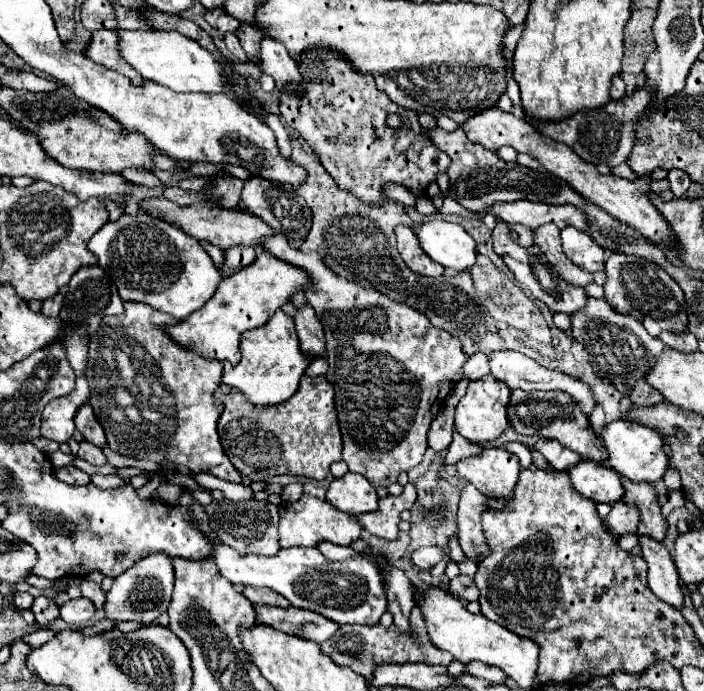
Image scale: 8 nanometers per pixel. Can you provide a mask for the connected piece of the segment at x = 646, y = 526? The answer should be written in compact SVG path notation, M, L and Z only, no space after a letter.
M622 478L624 486L624 498L622 502L626 506L636 506L640 512L640 526L638 534L648 534L654 540L662 540L666 534L666 518L660 514L660 504L656 500L656 490L652 484L634 484L628 478Z

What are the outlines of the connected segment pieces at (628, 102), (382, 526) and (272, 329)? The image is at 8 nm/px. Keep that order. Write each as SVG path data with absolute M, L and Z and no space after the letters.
M640 88L636 92L632 92L630 96L622 98L620 102L610 100L606 106L596 108L596 110L582 110L578 114L574 114L572 118L566 118L564 122L532 122L542 134L548 134L550 138L568 144L576 154L580 154L580 158L584 158L586 162L594 162L598 164L606 164L610 168L620 166L628 160L628 154L634 148L636 142L636 126L640 122L640 116L644 116L646 106L650 102L650 92L646 88Z
M408 482L400 496L386 496L386 498L382 498L376 512L360 514L360 516L356 516L356 520L370 534L386 538L386 540L396 540L398 532L400 532L398 530L400 514L404 510L412 510L414 502L416 502L416 488L414 488L414 484Z
M278 310L268 324L244 332L240 340L240 352L242 360L238 364L230 364L228 360L224 362L222 382L242 390L252 404L260 406L286 402L296 392L298 382L306 366L310 364L310 360L304 358L304 354L300 352L294 320L286 316L282 310Z

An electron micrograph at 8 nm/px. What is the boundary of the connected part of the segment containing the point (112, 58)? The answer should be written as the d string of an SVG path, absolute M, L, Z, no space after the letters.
M96 30L92 34L92 40L90 40L90 46L88 46L88 52L86 56L96 62L96 64L102 64L104 68L108 70L114 70L114 72L120 72L124 74L126 78L130 78L130 82L134 86L140 86L142 82L148 82L144 80L144 76L140 76L122 56L120 56L120 50L118 50L118 30Z

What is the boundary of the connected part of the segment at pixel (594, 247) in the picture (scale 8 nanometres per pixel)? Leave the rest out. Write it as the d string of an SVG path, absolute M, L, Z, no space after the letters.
M568 226L562 230L562 250L564 254L586 272L604 270L604 248L598 246L588 232Z

